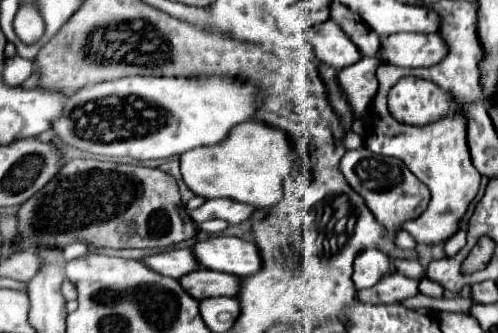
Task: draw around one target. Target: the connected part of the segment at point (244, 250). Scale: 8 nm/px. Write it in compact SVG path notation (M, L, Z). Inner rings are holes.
M211 237L193 245L195 261L203 269L247 277L259 271L261 257L253 241L239 237Z

